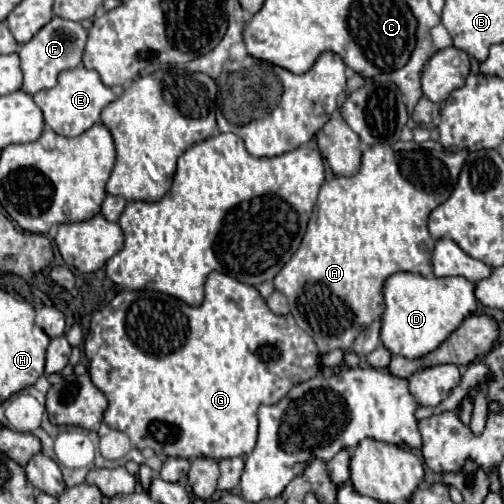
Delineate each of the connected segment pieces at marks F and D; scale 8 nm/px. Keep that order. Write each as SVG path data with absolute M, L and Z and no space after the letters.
M54 17L48 25L44 25L26 45L20 47L18 55L20 55L20 69L24 73L24 85L22 89L30 95L42 91L42 89L50 89L56 85L56 77L66 71L66 69L74 69L82 63L82 55L84 55L84 45L86 45L86 37L88 33L84 31L84 27L76 21L68 21L62 17Z
M396 273L392 275L386 285L384 285L384 301L386 301L386 309L382 315L382 331L380 331L380 339L384 343L384 347L392 353L392 355L402 355L408 359L420 359L420 355L426 355L430 351L434 351L444 339L448 339L448 335L468 317L476 311L478 303L474 297L474 289L476 285L470 283L464 277L422 277L422 275L414 275L414 273Z

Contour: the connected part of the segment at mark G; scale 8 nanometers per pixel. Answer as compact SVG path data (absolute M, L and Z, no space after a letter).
M210 273L206 281L206 299L200 307L190 307L170 295L164 293L154 293L154 291L122 291L118 293L104 309L96 311L94 317L91 317L89 332L84 340L84 353L88 357L88 373L92 383L106 395L108 399L108 409L104 413L104 423L110 429L124 431L132 447L136 449L146 449L150 447L156 455L166 455L166 457L184 457L184 459L196 459L196 457L210 457L210 459L230 459L230 457L242 457L248 455L254 445L256 445L256 411L260 405L272 405L278 403L296 383L302 383L304 379L312 379L318 375L320 369L320 353L316 349L314 339L306 333L300 331L292 315L278 317L274 315L266 301L260 297L256 287L240 283L234 277L228 277L224 273Z

